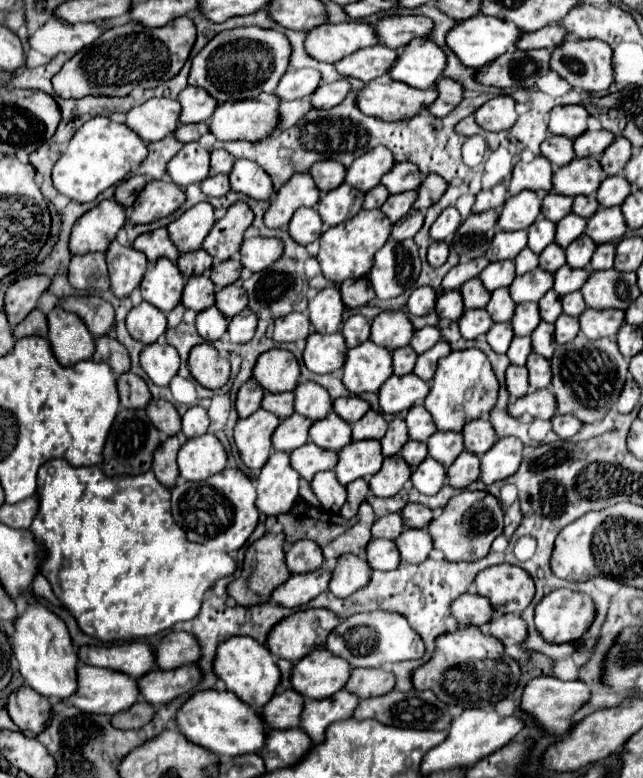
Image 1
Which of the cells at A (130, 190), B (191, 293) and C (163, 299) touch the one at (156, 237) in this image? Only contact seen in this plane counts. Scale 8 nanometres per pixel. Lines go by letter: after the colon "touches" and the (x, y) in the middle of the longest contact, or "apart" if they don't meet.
A: apart
B: apart
C: touches (164, 258)

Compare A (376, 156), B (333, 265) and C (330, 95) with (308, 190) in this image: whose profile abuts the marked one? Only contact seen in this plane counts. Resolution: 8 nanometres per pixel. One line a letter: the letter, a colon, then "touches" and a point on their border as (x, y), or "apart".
A: apart
B: apart
C: apart

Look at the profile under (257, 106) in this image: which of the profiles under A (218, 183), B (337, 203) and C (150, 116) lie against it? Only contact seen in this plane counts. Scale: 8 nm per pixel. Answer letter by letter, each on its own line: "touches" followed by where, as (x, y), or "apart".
A: apart
B: apart
C: apart

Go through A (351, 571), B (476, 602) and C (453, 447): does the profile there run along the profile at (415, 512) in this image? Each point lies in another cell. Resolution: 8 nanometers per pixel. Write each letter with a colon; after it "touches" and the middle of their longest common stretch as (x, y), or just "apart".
A: apart
B: apart
C: apart

